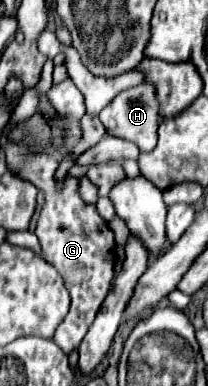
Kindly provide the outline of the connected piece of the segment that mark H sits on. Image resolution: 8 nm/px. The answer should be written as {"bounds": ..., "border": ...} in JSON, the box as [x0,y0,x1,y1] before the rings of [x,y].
{"bounds":[99,84,159,152],"border":[[[139,84],[129,90],[123,90],[113,98],[111,104],[107,104],[99,112],[99,120],[105,126],[105,132],[109,136],[129,140],[139,146],[141,152],[151,152],[157,144],[157,128],[159,128],[159,104],[155,98],[155,88],[151,84]]]}

